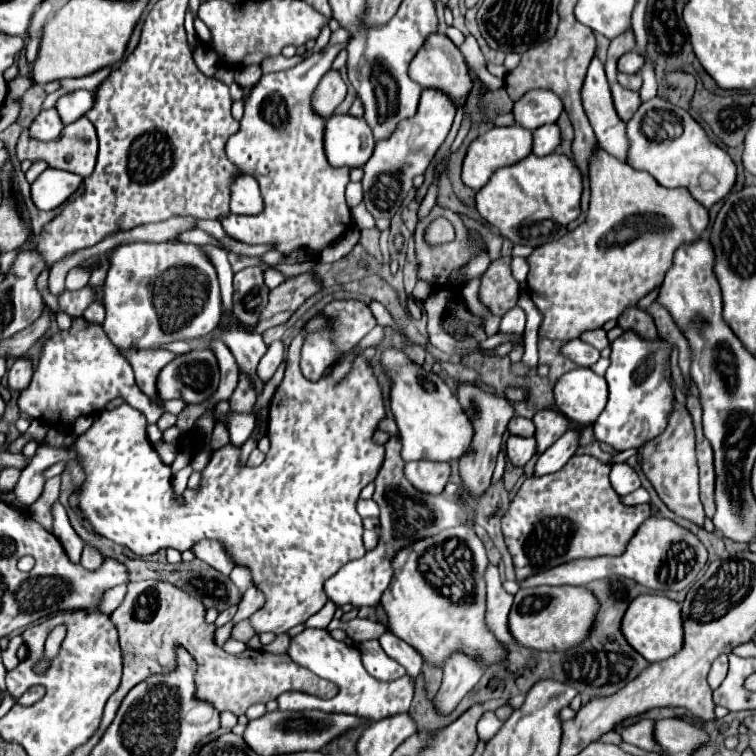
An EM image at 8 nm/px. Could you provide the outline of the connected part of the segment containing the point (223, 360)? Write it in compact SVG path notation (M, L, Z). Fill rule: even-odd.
M218 337L210 341L210 351L216 355L216 361L220 367L220 387L212 401L212 403L218 403L224 399L230 399L230 393L234 391L234 385L238 383L238 363L234 361L230 349L226 349L222 341L218 341Z

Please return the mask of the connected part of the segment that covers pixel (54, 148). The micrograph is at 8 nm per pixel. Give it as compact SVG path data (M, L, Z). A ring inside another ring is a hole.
M82 117L70 125L66 125L60 133L58 139L54 141L38 141L38 139L32 139L28 129L24 129L20 133L20 139L16 143L16 157L18 161L24 161L24 159L30 159L30 161L46 161L50 167L54 169L62 169L62 171L70 171L70 173L76 173L76 175L82 175L82 177L88 177L92 171L94 171L94 165L96 165L96 151L98 151L98 139L96 139L96 129L94 125L88 121L88 117Z

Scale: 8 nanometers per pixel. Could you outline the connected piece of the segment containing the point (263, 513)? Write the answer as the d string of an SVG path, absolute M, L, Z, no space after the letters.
M302 333L292 339L286 357L284 379L270 403L270 451L264 463L258 467L240 465L240 447L232 443L216 449L202 471L198 489L186 489L186 503L180 507L174 501L168 478L171 468L162 463L154 451L146 435L146 419L128 403L122 403L112 411L96 413L92 427L72 445L40 447L34 455L34 459L56 459L64 463L70 463L72 457L80 457L78 463L86 475L78 491L78 507L82 517L90 521L90 525L100 535L128 547L140 557L168 547L174 547L182 553L190 550L198 539L216 539L224 543L232 565L248 567L252 571L254 585L266 597L264 607L250 617L256 633L286 633L290 627L304 623L308 617L318 613L328 601L324 593L324 581L348 561L360 559L366 553L362 543L362 517L356 513L356 501L360 491L376 479L384 461L384 447L372 441L372 433L378 421L384 417L384 405L382 391L372 375L370 363L360 353L346 353L328 377L312 383L304 379L298 365L302 341Z

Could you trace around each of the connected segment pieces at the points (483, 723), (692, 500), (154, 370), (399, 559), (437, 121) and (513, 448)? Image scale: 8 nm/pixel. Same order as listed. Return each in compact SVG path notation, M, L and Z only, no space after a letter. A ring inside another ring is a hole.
M486 711L480 721L478 721L478 737L484 741L488 741L494 733L498 733L498 729L502 727L502 721L496 719L496 715L492 711Z
M676 403L674 413L670 415L670 425L662 435L658 435L654 441L648 441L640 447L640 465L644 475L650 479L652 487L656 489L658 497L680 517L694 521L698 525L704 525L704 509L698 499L698 465L694 455L694 425L688 409L680 403Z
M130 349L130 353L122 353L136 375L138 387L152 399L158 397L158 389L156 389L156 381L158 381L158 373L176 357L176 353L166 351L166 349L150 349L150 351L138 351L138 349Z
M474 525L446 529L444 533L412 541L400 549L392 559L392 583L382 595L382 607L388 615L388 631L418 649L426 663L442 665L442 661L456 649L480 655L486 665L498 663L506 651L484 623L486 565L488 557ZM450 541L458 543L456 549L446 547Z
M424 89L416 115L400 121L388 139L376 141L374 153L366 163L366 173L362 179L364 205L376 219L394 217L394 213L400 209L410 189L414 189L412 179L416 175L422 175L430 167L438 147L444 143L446 135L450 133L454 115L456 109L450 105L450 99L444 93L438 93L434 89L428 91Z
M510 435L506 441L506 453L516 467L524 467L536 453L536 441L534 437Z

